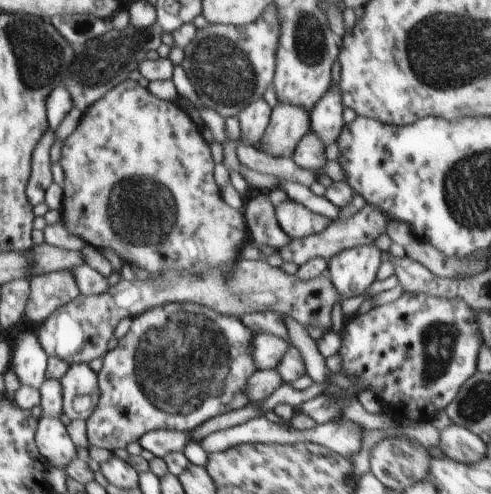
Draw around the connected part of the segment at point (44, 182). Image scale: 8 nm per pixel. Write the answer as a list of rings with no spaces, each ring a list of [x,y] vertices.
[[[50,128],[43,134],[31,158],[31,175],[26,186],[26,194],[32,206],[44,202],[44,193],[53,182],[50,163],[50,146],[55,142],[55,134]]]

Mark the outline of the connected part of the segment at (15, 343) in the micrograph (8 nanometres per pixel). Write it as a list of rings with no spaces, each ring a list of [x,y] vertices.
[[[24,331],[12,340],[11,366],[21,384],[40,388],[45,381],[48,356],[37,334]]]

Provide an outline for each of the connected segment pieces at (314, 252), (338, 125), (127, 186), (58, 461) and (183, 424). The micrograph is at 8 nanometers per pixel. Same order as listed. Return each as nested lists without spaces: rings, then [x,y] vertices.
[[[366,203],[361,210],[346,221],[332,220],[319,234],[290,240],[286,246],[278,250],[279,255],[283,261],[292,262],[296,266],[302,266],[316,257],[328,260],[328,258],[331,259],[335,254],[349,248],[374,245],[374,240],[383,232],[387,232],[390,220],[392,218],[385,210],[382,210],[379,206]]]
[[[334,82],[309,114],[311,131],[326,147],[337,142],[340,136],[345,125],[342,120],[344,109],[341,92]]]
[[[126,79],[110,89],[100,100],[91,104],[81,116],[77,128],[63,142],[59,163],[65,174],[63,203],[60,208],[62,223],[66,230],[81,238],[85,243],[100,250],[114,251],[123,261],[134,264],[149,273],[164,271],[183,271],[198,275],[212,269],[230,269],[240,257],[240,246],[246,238],[245,216],[238,209],[232,208],[222,198],[220,189],[214,181],[214,162],[209,144],[202,137],[202,129],[177,102],[165,101],[153,95],[138,81]]]
[[[40,416],[35,441],[43,458],[53,467],[64,469],[77,456],[76,445],[60,419]]]
[[[190,301],[184,303],[166,303],[162,306],[151,308],[140,316],[133,317],[133,322],[127,334],[118,341],[118,345],[113,350],[109,350],[102,358],[102,369],[97,374],[100,396],[94,412],[87,418],[87,437],[89,438],[90,445],[106,448],[106,450],[113,452],[116,448],[126,448],[126,445],[130,444],[130,442],[139,442],[140,437],[147,432],[156,429],[168,429],[178,432],[191,431],[199,424],[205,423],[206,420],[244,408],[250,404],[251,400],[246,392],[246,383],[258,370],[254,357],[251,355],[253,344],[250,344],[250,328],[244,328],[242,323],[238,317],[221,315],[211,308]]]

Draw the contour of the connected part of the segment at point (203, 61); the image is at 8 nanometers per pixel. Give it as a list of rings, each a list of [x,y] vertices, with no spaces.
[[[270,3],[253,23],[240,26],[216,23],[197,29],[194,39],[183,49],[184,60],[181,66],[205,108],[215,110],[224,118],[236,117],[244,107],[262,99],[268,87],[273,84],[277,61],[275,54],[280,35],[279,10],[274,3]]]

